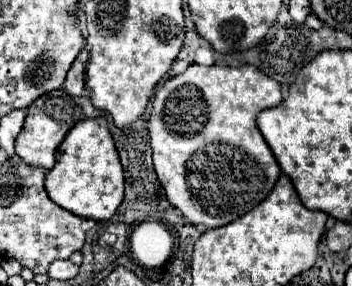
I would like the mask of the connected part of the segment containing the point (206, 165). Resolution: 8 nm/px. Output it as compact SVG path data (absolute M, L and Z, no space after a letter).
M190 65L182 75L170 77L156 91L152 115L148 119L154 169L170 205L180 209L188 223L204 225L208 229L222 227L248 213L270 195L276 179L280 177L280 165L276 163L272 149L256 125L256 115L262 109L276 107L280 103L280 83L264 75L254 65Z

